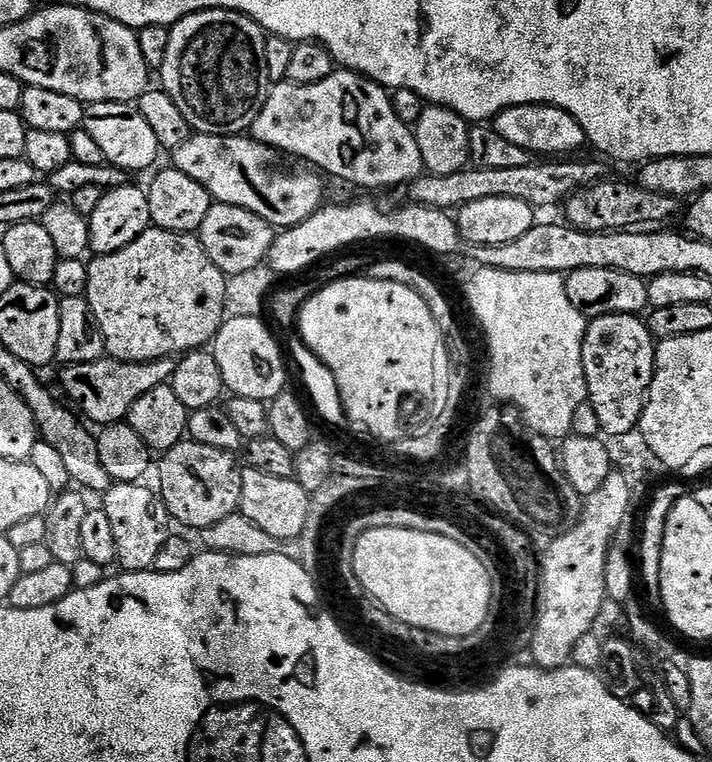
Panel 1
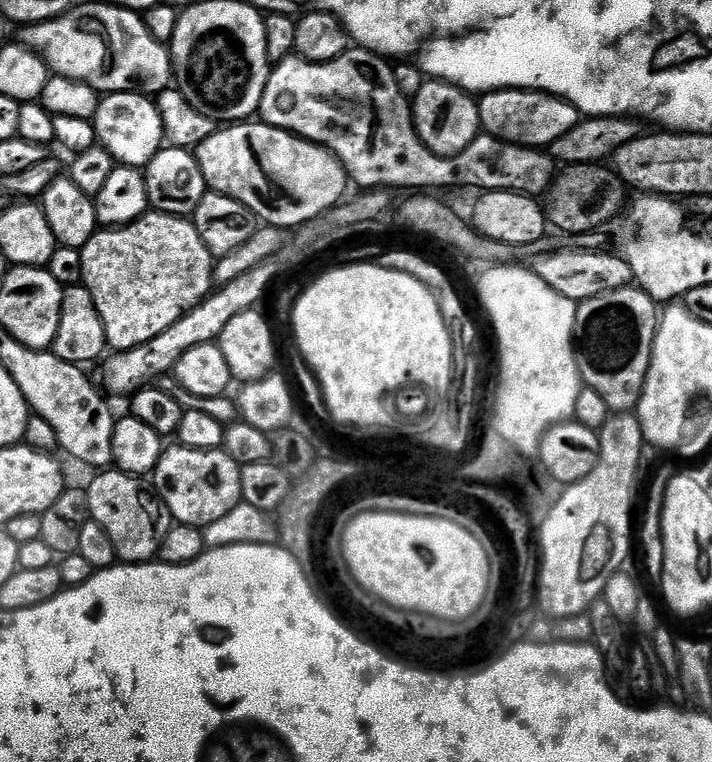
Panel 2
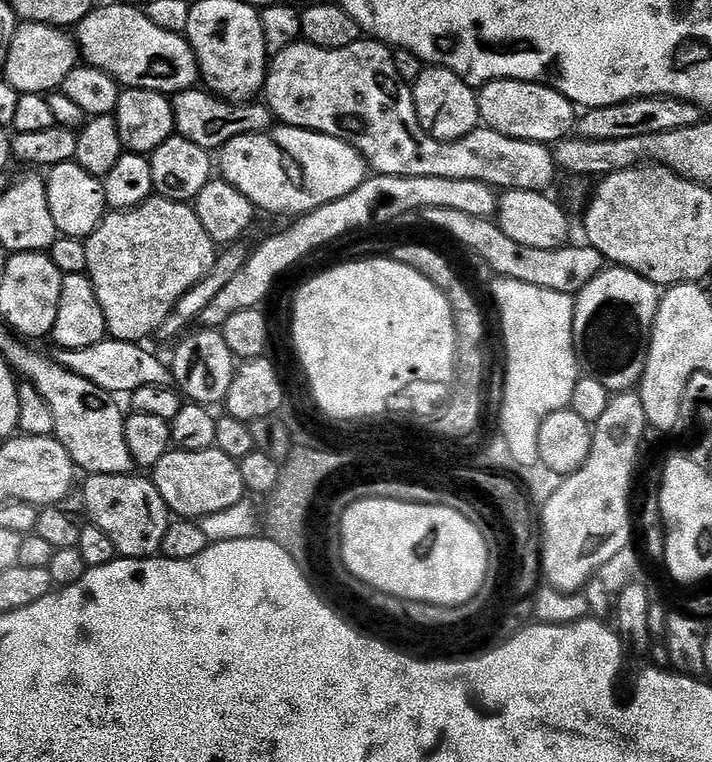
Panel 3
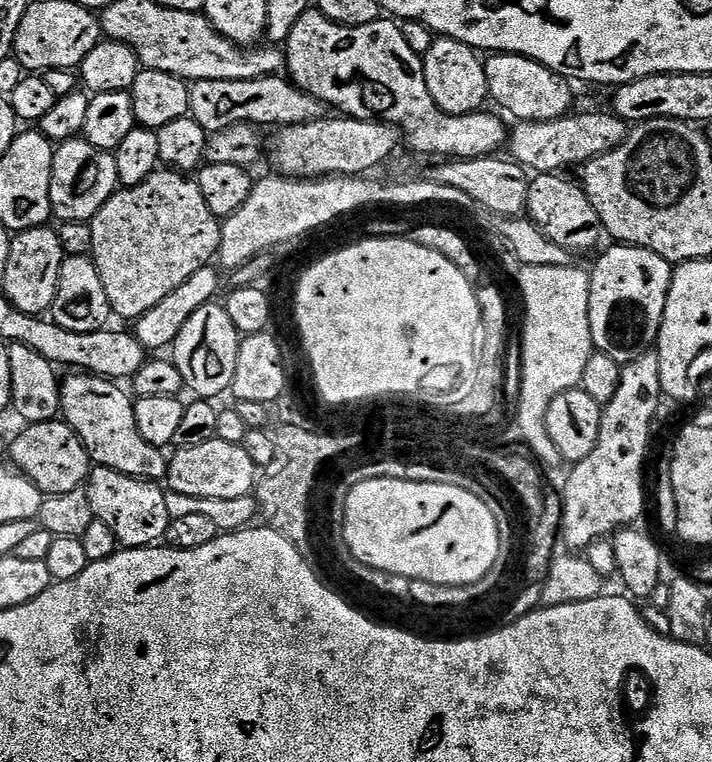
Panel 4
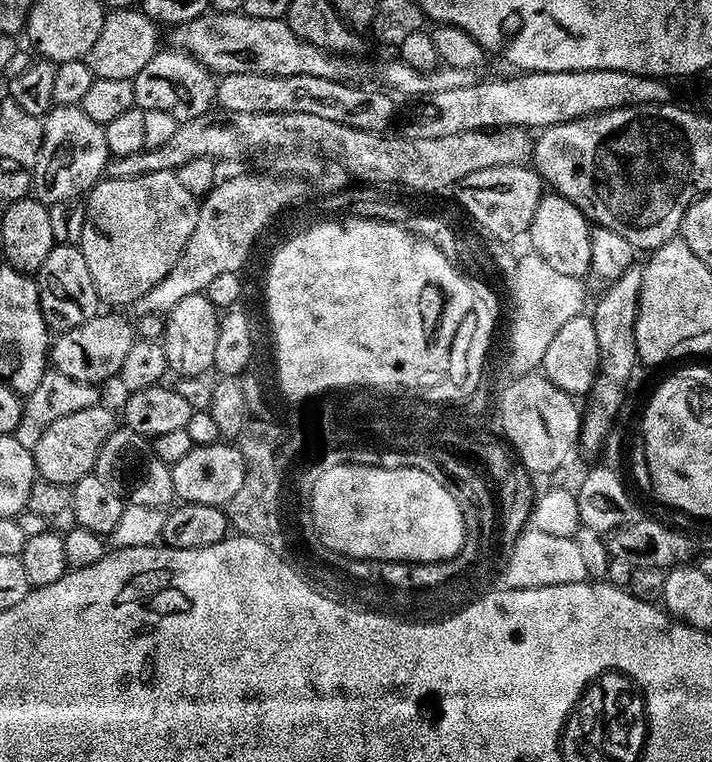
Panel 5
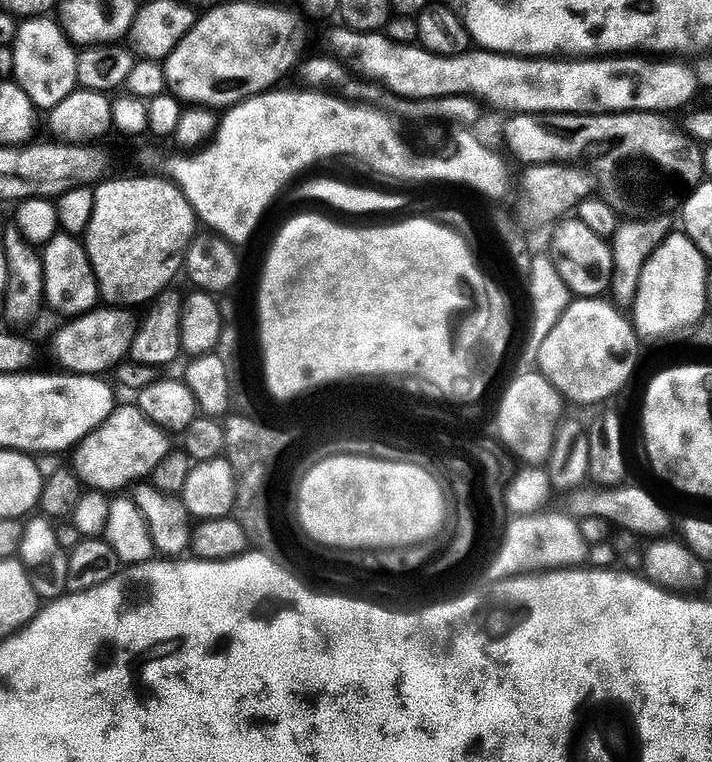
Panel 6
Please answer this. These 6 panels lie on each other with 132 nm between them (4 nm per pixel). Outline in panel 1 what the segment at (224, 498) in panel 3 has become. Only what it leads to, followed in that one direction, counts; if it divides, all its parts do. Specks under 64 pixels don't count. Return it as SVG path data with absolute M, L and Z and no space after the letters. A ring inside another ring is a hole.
M189 439L163 453L158 493L177 525L180 523L202 530L206 526L214 526L214 522L222 522L222 518L239 509L242 468L236 465L236 459L233 453L214 450Z

